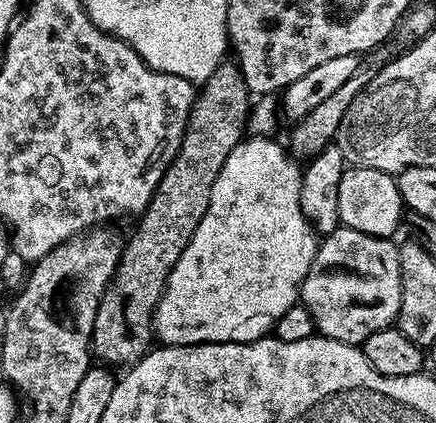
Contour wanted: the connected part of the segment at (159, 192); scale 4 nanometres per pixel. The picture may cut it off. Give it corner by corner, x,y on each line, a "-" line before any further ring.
238,62
220,63
219,68
202,83
201,90
196,94
179,152
173,157
169,169
165,169
149,205
143,214
138,216
136,223
139,224
136,225
135,232
124,242
117,269
101,297
101,305
97,309
97,321
93,325
91,334
93,355
100,364
134,365
152,346
155,306
159,304
159,298
163,295
163,287
167,284
173,265
177,265
185,245
189,245
197,225
201,225
201,217
205,217
205,209
209,209
209,193
213,193
213,181
217,181
217,173
221,173
221,165
225,165
225,157
229,157
229,153
233,153
235,146
242,143
248,134
248,112
252,104
253,96
245,85

